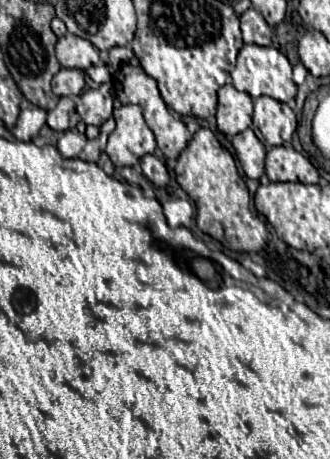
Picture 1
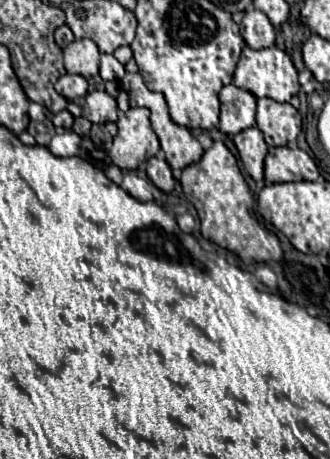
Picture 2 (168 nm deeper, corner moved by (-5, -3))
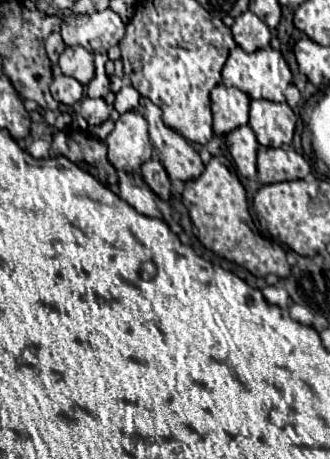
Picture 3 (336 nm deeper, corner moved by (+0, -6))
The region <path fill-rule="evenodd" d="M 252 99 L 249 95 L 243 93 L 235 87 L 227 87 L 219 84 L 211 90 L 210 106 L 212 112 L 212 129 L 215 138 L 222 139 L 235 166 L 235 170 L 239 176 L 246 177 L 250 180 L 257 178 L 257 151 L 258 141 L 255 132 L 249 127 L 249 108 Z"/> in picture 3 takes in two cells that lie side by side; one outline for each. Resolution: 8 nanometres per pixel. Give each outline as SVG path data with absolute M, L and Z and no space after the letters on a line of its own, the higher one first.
M219 84L211 90L210 106L215 138L222 139L236 127L248 125L252 99L235 87Z
M248 125L236 127L222 138L239 176L250 180L257 178L258 141L255 132Z

